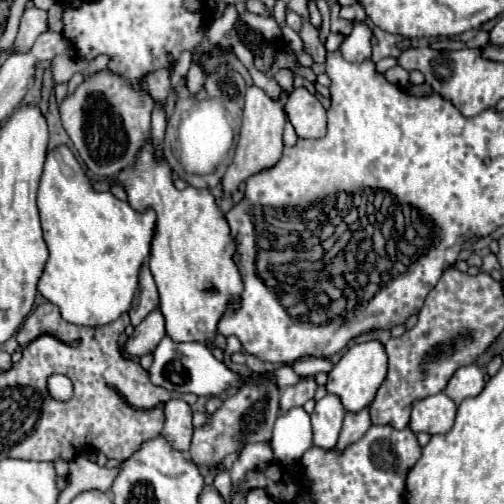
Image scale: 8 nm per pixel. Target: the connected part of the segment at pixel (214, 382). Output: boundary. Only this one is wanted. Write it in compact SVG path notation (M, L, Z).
M164 336L154 350L154 364L150 368L152 382L174 390L174 392L192 392L196 396L220 396L228 386L240 388L244 382L238 378L236 372L232 372L224 362L216 360L206 344L200 342L174 342L170 336Z

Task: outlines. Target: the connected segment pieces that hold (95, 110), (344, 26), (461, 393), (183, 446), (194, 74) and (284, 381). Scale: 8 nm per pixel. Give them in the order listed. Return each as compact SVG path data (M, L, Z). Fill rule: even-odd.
M98 70L84 78L84 82L68 94L60 104L64 130L68 132L78 156L94 174L116 174L134 164L136 152L150 134L152 96L138 90L112 70Z
M334 2L334 6L332 6L332 30L342 32L342 34L352 32L352 22L340 18L340 4L338 2Z
M468 364L454 372L448 386L444 388L444 394L452 398L456 404L460 404L464 398L478 396L482 388L484 388L484 372L476 364Z
M176 398L164 404L164 414L166 414L166 424L164 424L164 436L172 442L174 448L188 452L190 440L192 440L192 408Z
M192 64L192 68L190 68L186 78L188 78L188 90L192 94L196 94L204 86L204 72L202 72L202 68L198 64Z
M282 366L282 368L274 370L274 374L278 376L278 386L280 386L280 388L284 388L284 386L292 386L292 384L296 384L296 382L300 380L300 376L294 374L294 370L292 370L290 366Z

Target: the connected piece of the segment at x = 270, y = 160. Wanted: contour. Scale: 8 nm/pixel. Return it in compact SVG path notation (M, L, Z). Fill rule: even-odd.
M282 68L274 74L276 84L280 86L280 96L278 98L270 98L262 88L258 86L250 86L246 90L246 106L244 106L244 118L242 118L242 128L240 128L240 138L238 138L238 146L236 146L236 154L232 164L228 166L224 178L222 178L222 186L224 186L224 194L232 194L234 190L238 190L238 184L242 180L246 180L252 174L258 174L270 166L274 166L280 156L282 156L282 130L284 130L284 100L288 100L290 92L294 90L294 74L288 68Z

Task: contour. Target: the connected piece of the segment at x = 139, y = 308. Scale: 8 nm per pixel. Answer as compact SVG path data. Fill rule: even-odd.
M142 264L140 268L140 286L138 286L138 298L132 304L128 316L132 320L132 326L138 326L154 308L158 308L158 290L154 284L154 278L148 270L148 264Z

